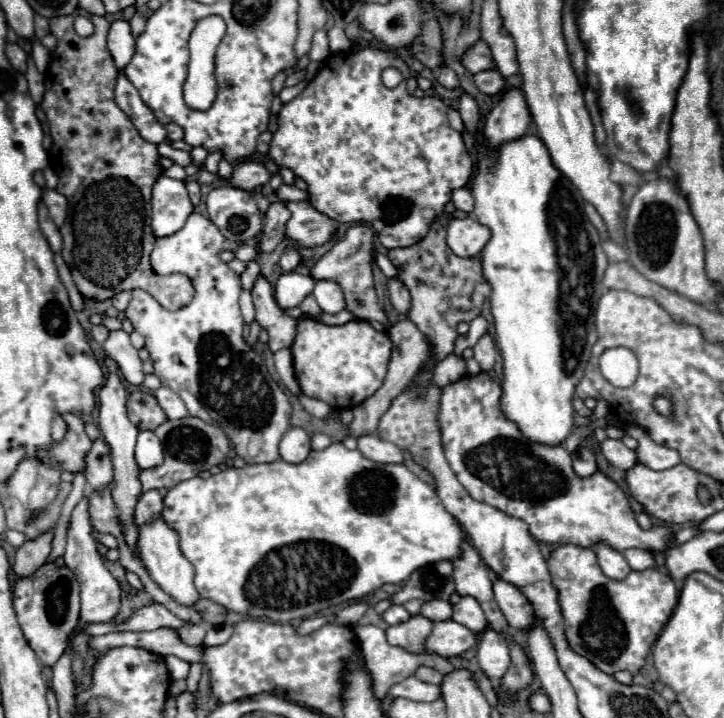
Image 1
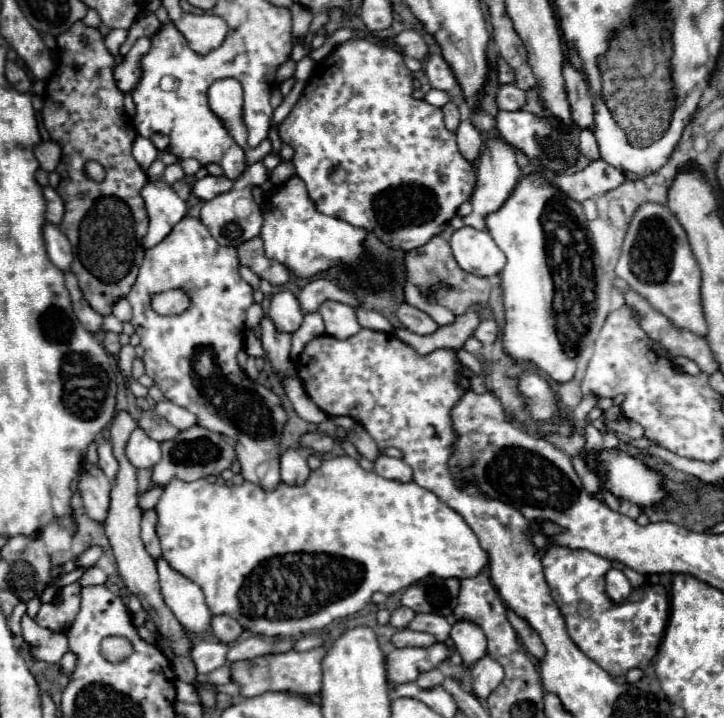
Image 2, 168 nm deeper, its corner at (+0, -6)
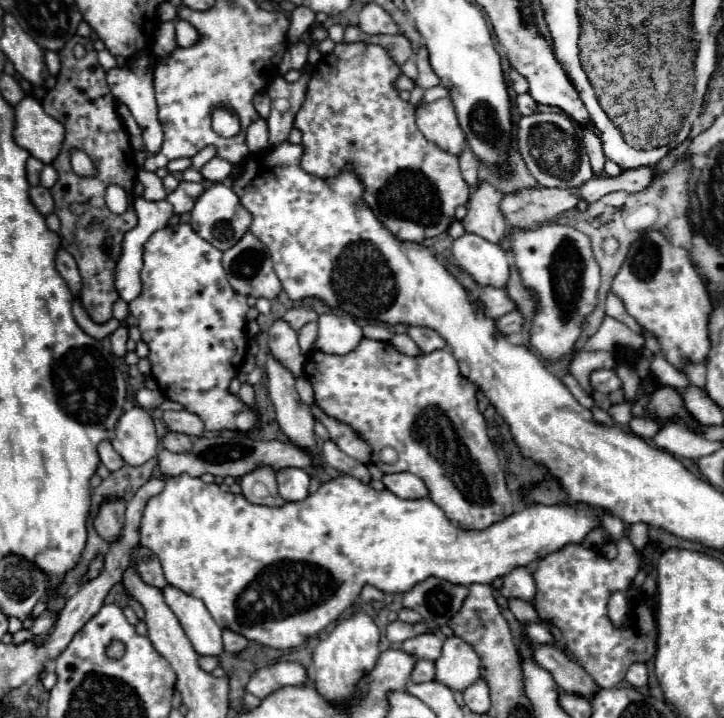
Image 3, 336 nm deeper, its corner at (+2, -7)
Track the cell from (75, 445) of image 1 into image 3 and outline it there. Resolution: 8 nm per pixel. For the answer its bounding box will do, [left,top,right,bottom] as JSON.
[93,497,125,541]

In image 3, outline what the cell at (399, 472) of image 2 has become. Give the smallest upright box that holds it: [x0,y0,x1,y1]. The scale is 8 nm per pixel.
[381,471,427,499]

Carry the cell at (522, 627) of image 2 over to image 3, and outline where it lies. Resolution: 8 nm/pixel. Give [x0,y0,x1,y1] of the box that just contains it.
[531,643,597,697]

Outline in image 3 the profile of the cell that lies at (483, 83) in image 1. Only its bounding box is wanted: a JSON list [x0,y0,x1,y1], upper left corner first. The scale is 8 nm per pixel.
[515,93,537,115]

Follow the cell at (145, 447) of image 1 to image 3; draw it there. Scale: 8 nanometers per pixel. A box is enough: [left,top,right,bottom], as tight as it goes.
[113,407,159,465]

